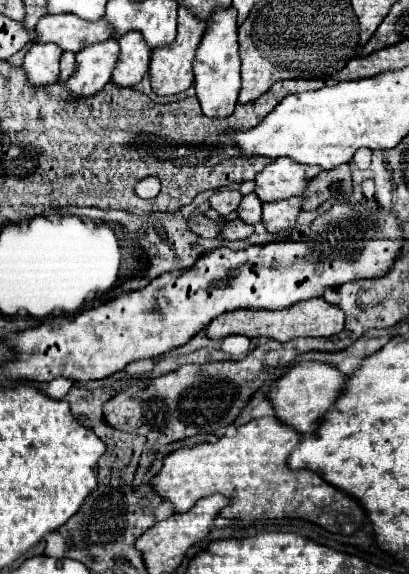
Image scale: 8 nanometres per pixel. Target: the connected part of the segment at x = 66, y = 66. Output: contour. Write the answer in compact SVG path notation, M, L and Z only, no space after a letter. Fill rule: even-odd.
M62 53L60 59L60 81L66 81L74 71L74 53Z

